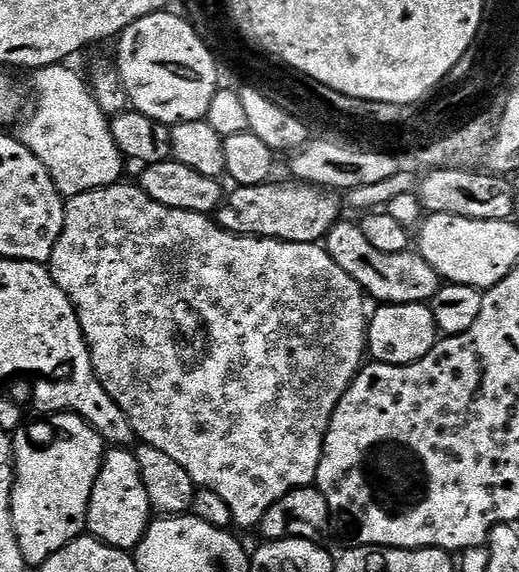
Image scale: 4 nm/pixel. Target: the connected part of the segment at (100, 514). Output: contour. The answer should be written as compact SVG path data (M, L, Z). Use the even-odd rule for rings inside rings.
M124 447L106 450L89 502L88 534L94 539L103 540L107 545L118 547L120 551L132 552L141 543L150 522L149 498L147 489L143 489L143 477L139 473L136 454Z

